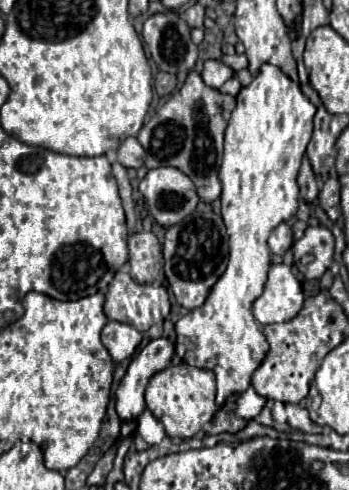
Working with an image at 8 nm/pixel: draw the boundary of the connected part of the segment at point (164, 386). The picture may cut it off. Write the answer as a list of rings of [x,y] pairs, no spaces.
[[[169,365],[167,369],[155,373],[145,391],[147,409],[165,425],[169,437],[191,439],[195,437],[217,413],[215,403],[215,375],[209,369],[197,369],[189,365]]]

